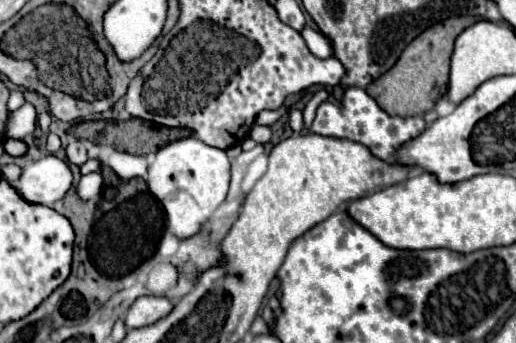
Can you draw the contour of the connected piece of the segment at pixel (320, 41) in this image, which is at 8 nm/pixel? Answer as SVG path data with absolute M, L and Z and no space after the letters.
M304 28L302 30L302 38L306 40L310 52L316 56L316 58L330 58L332 56L332 42L318 30L312 30L312 28Z

